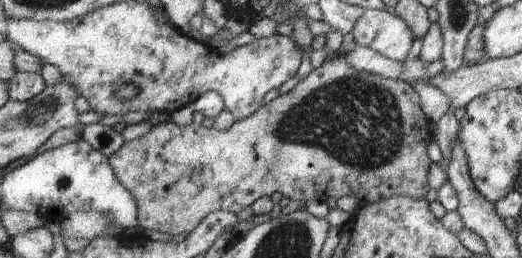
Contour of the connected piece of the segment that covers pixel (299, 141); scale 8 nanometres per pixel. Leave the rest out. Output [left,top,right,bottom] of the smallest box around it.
[110,52,433,237]

